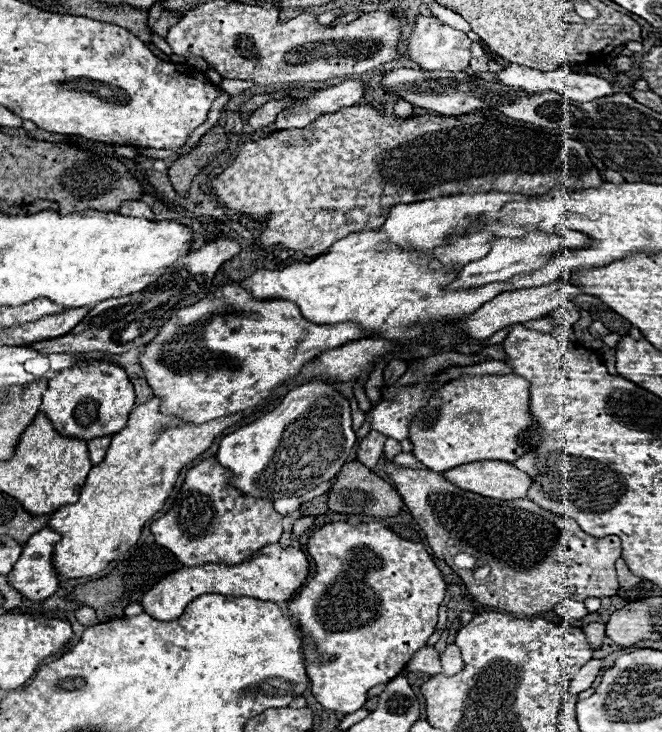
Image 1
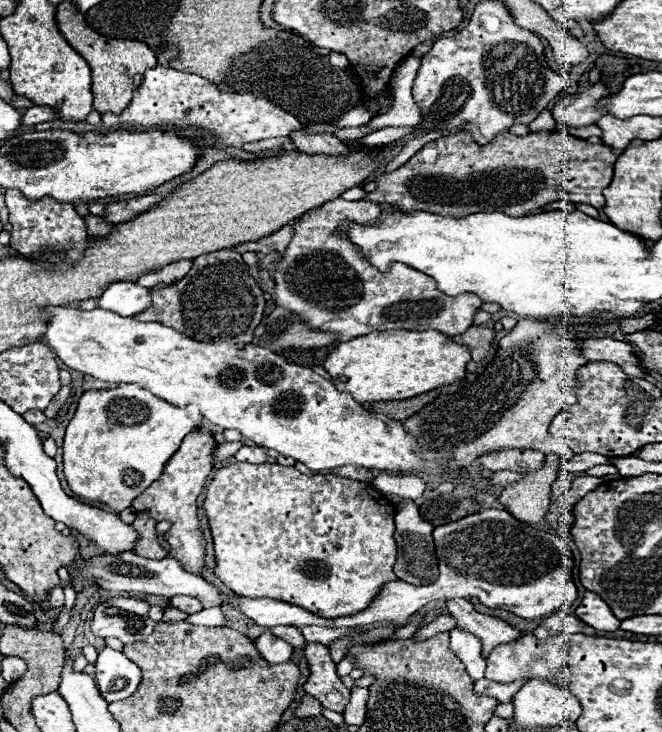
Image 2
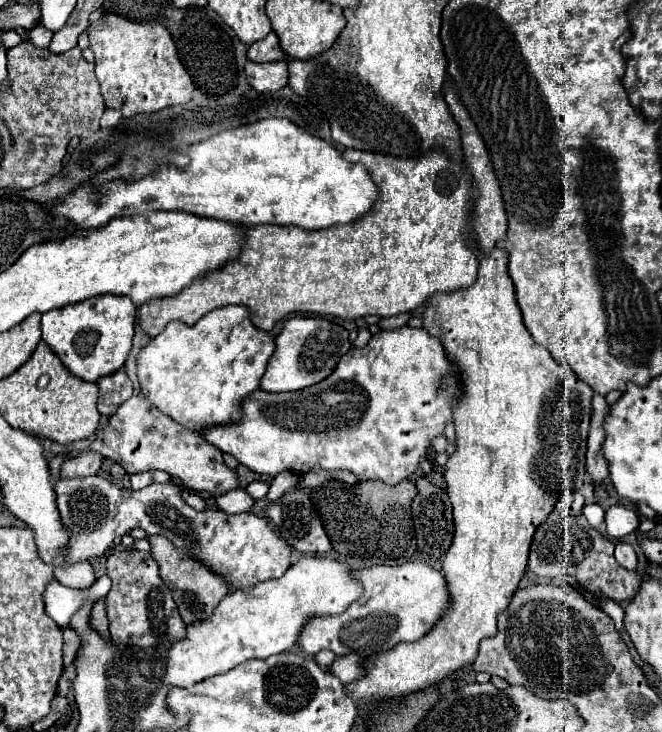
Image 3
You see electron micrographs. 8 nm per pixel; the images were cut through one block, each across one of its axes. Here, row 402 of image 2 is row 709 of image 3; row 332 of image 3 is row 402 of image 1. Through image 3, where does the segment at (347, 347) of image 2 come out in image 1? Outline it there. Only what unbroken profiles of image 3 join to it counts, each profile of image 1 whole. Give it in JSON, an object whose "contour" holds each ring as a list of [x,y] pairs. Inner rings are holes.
{"contour":[[[518,374],[452,380],[438,390],[410,424],[414,456],[438,474],[478,460],[514,462],[536,450],[542,436],[540,424],[530,414],[530,382]]]}

